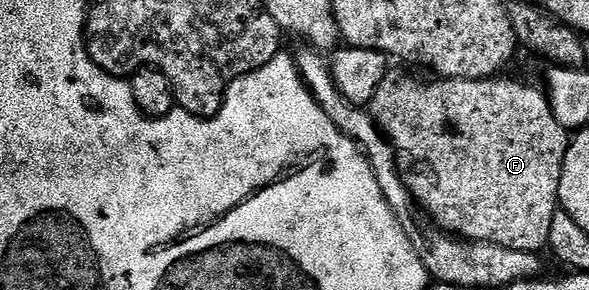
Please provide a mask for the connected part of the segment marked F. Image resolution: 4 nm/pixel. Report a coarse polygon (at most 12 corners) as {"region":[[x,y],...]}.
{"region":[[508,75],[370,102],[431,224],[540,251],[569,130]]}

